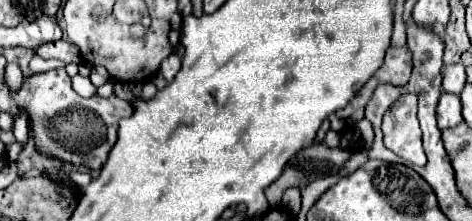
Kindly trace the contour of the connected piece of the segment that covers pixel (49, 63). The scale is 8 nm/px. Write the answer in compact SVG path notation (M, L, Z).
M32 57L30 61L30 69L32 73L44 73L44 71L50 71L50 69L58 69L58 67L64 67L64 63L60 59L42 59L42 57Z

